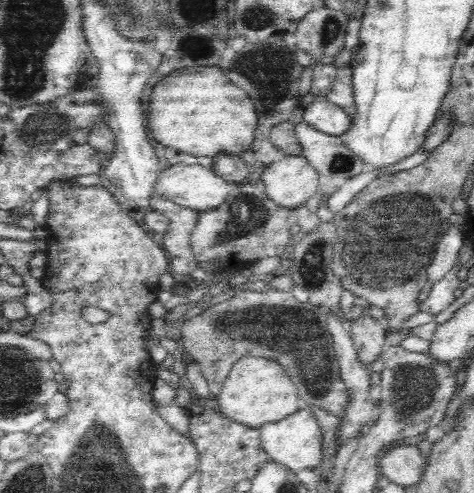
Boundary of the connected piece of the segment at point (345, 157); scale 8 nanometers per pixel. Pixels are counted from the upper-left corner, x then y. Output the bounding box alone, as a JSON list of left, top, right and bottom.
[295,123,365,181]

